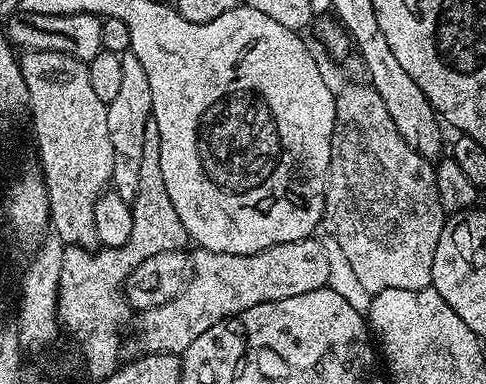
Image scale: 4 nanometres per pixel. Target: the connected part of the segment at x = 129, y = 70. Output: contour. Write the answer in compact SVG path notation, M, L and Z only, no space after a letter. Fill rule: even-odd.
M132 50L120 56L122 61L122 82L118 97L110 101L106 113L106 129L110 129L110 145L114 145L114 169L110 180L111 186L122 197L122 201L131 204L138 193L138 172L142 163L142 145L146 139L146 121L152 118L152 98L150 97L150 77L142 69L142 61Z

